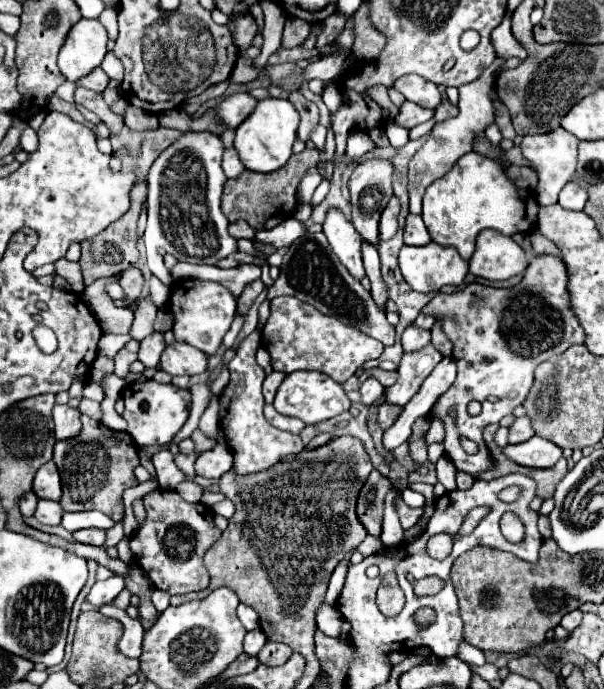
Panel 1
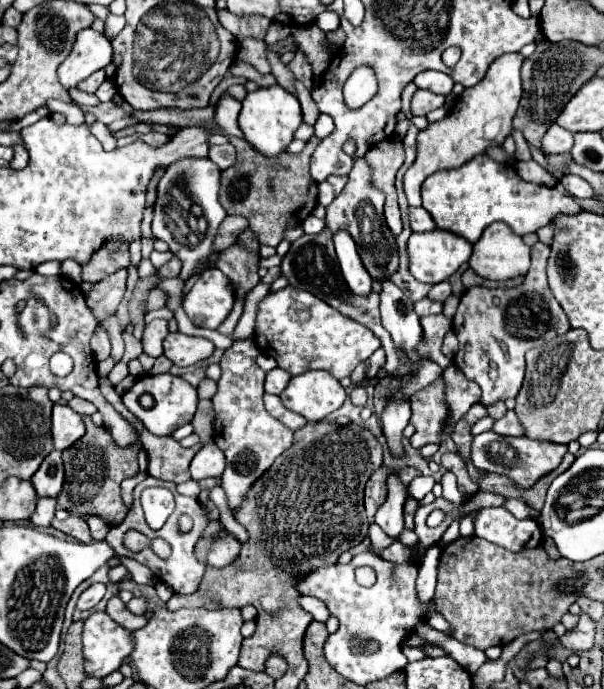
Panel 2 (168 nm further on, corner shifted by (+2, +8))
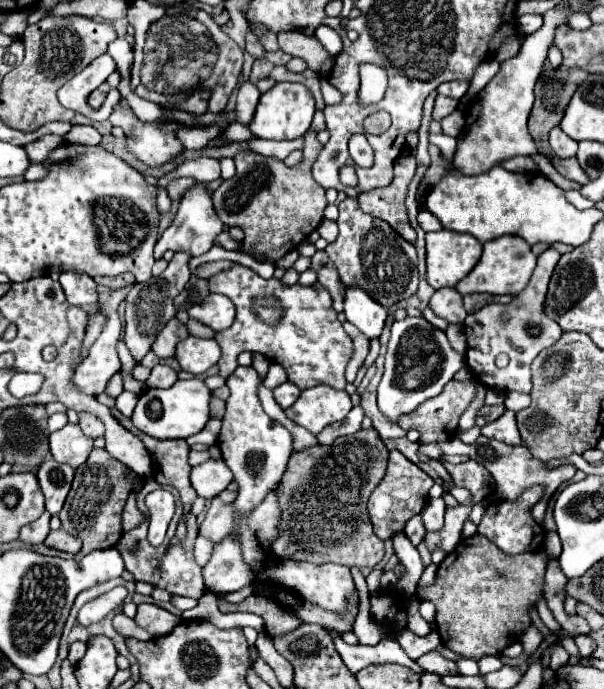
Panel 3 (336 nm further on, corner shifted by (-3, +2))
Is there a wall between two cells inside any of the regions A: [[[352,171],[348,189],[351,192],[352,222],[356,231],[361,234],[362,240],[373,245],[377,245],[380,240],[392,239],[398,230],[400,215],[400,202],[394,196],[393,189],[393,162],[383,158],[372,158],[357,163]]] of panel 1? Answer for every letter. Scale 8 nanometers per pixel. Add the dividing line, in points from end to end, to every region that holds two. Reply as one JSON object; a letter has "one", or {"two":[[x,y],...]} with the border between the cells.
{"A":{"two":[[393,195],[379,215],[377,235],[380,239]]}}

